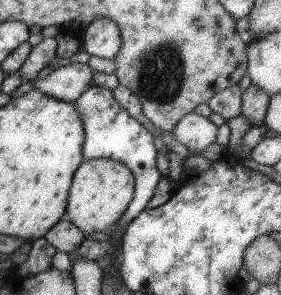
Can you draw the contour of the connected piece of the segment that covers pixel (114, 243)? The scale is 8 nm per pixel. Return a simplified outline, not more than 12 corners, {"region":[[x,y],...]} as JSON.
{"region":[[94,83],[73,102],[83,160],[110,159],[133,176],[113,228],[111,277],[127,226],[161,179],[153,135]]}

